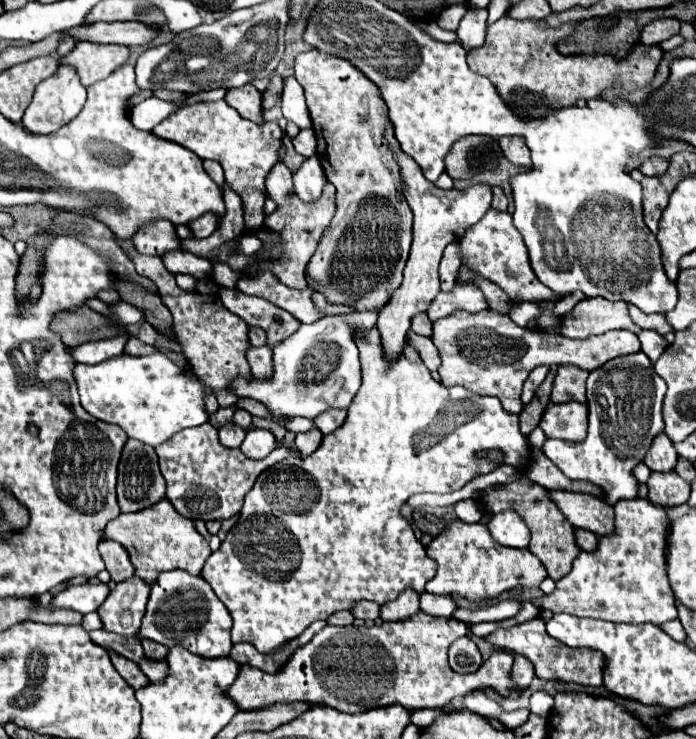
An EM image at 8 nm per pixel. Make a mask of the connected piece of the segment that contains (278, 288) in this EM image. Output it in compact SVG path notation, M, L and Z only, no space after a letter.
M258 270L252 276L242 276L236 282L236 288L244 294L262 296L262 298L270 300L278 308L284 308L286 312L290 312L300 324L316 322L326 316L322 310L318 310L314 306L312 288L304 288L304 290L288 288L282 282L278 282L278 278L270 270Z

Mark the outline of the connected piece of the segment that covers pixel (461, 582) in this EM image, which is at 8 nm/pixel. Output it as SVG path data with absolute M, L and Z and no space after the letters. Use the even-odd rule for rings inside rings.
M462 520L450 522L426 548L428 556L438 562L438 572L426 584L426 592L432 594L460 594L468 600L496 598L500 592L514 586L538 586L546 578L544 564L530 552L508 548L492 540L486 524L466 524ZM490 566L490 568L486 568ZM498 572L498 574L496 574Z

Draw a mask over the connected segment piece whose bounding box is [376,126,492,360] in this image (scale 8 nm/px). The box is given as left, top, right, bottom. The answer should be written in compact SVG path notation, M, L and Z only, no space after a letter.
M392 126L386 130L386 140L402 168L404 196L414 212L414 240L412 240L412 248L410 248L410 258L404 268L404 282L400 284L400 288L394 290L390 302L380 310L378 324L376 324L380 330L380 336L384 338L384 350L388 352L388 358L392 360L392 356L396 356L396 352L400 352L400 348L404 346L404 340L410 332L412 318L416 314L426 312L430 302L440 292L438 264L440 264L444 248L450 242L460 240L464 236L464 232L486 214L486 210L490 208L490 202L492 202L492 192L490 192L490 186L486 186L486 184L476 184L466 190L454 190L454 188L442 190L436 184L424 180L420 168L416 168L416 162L408 160L408 156L404 156L404 152L400 152L400 146L396 146Z

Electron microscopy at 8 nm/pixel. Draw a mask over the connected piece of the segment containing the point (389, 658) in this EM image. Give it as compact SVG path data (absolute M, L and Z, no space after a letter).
M422 610L398 622L372 626L324 626L314 640L294 652L288 664L276 674L268 674L252 666L240 666L240 676L228 694L236 704L240 704L240 710L302 700L326 704L348 714L388 704L400 704L408 710L442 708L452 698L480 688L492 688L496 694L508 698L512 688L516 688L510 678L514 658L508 652L492 654L474 674L452 672L448 664L448 646L465 636L467 631L467 624L463 621L436 618Z

